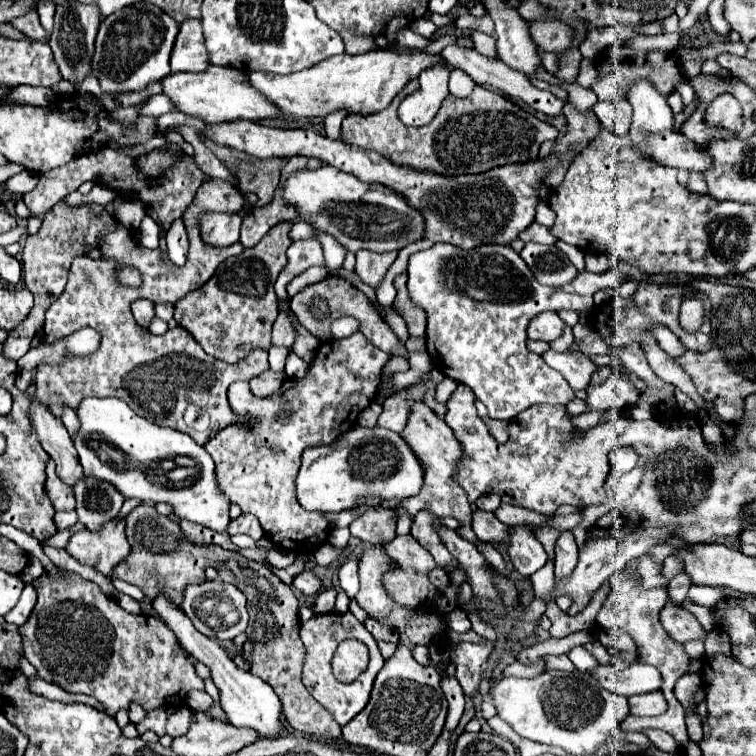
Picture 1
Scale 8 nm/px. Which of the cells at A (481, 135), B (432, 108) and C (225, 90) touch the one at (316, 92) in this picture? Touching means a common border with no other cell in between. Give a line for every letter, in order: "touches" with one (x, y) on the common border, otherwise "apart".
A: touches (389, 103)
B: touches (429, 66)
C: touches (260, 93)

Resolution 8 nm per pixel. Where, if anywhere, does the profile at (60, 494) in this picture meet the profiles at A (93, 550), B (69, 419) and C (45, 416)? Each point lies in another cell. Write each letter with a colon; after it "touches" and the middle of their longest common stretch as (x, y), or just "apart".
A: apart
B: apart
C: touches (59, 476)

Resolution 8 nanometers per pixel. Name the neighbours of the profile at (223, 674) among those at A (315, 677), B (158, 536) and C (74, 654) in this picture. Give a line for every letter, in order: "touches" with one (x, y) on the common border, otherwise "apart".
A: apart
B: touches (271, 688)
C: touches (177, 640)

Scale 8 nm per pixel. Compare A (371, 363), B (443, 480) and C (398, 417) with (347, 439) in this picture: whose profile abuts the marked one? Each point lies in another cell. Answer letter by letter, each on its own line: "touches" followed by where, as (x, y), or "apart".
A: touches (300, 466)
B: touches (421, 464)
C: touches (390, 429)

